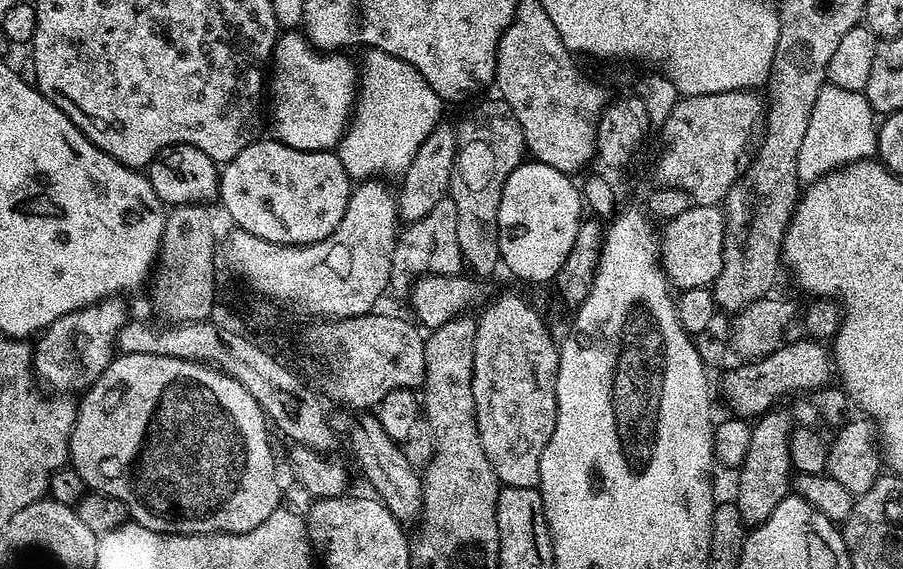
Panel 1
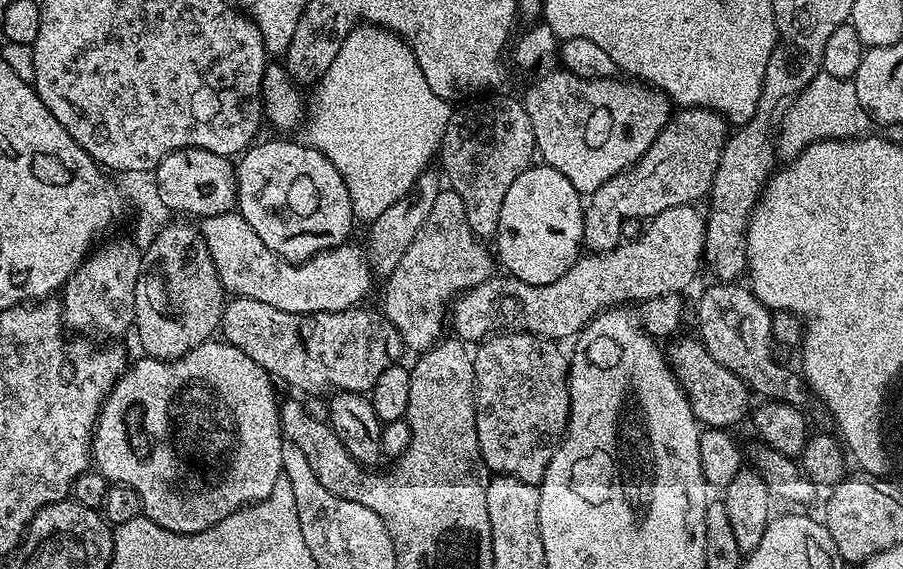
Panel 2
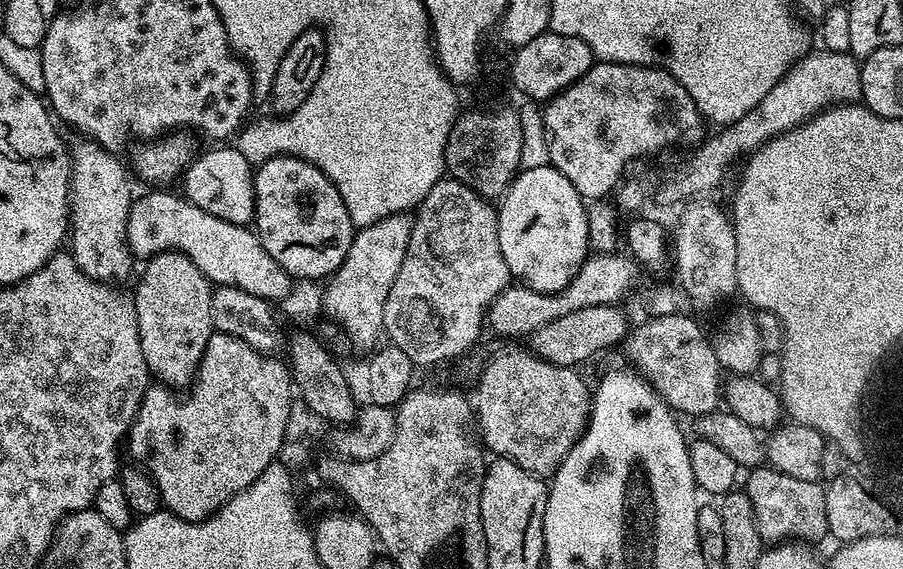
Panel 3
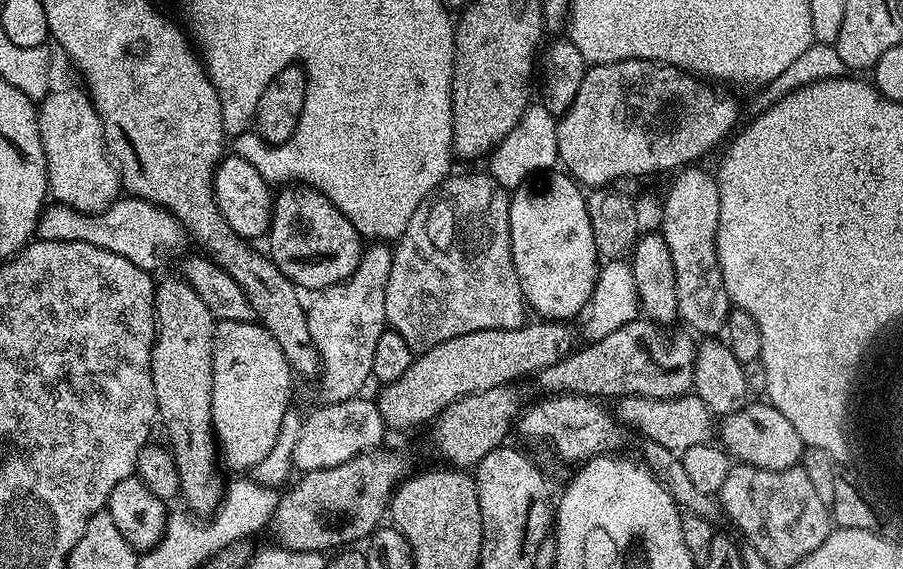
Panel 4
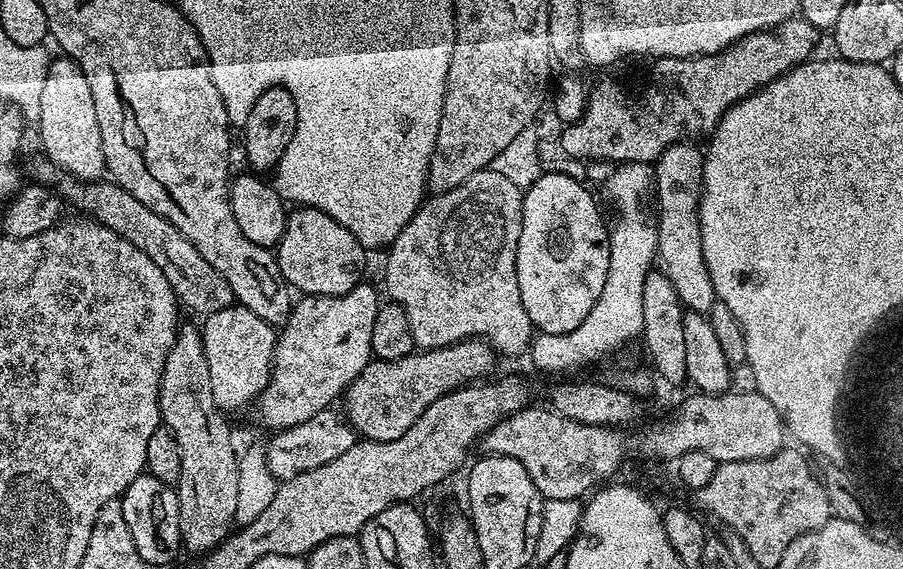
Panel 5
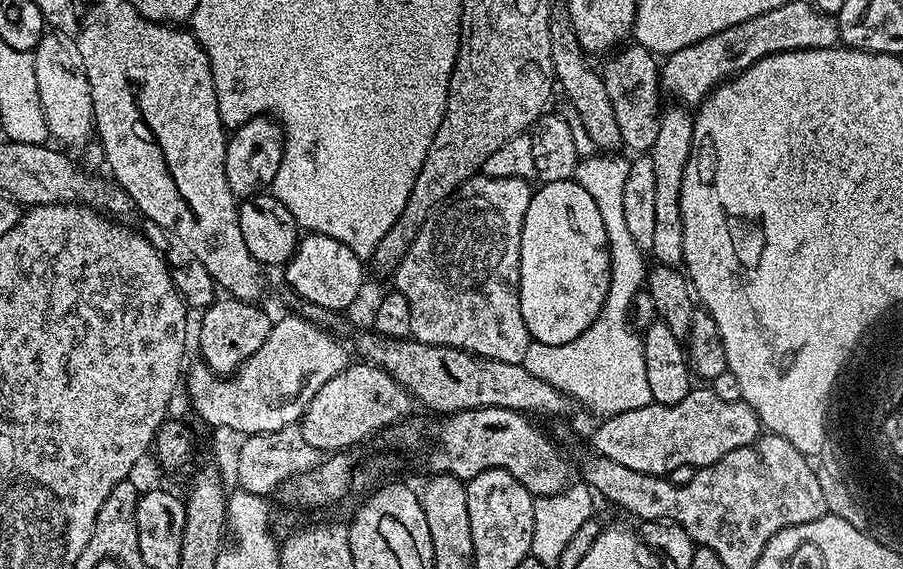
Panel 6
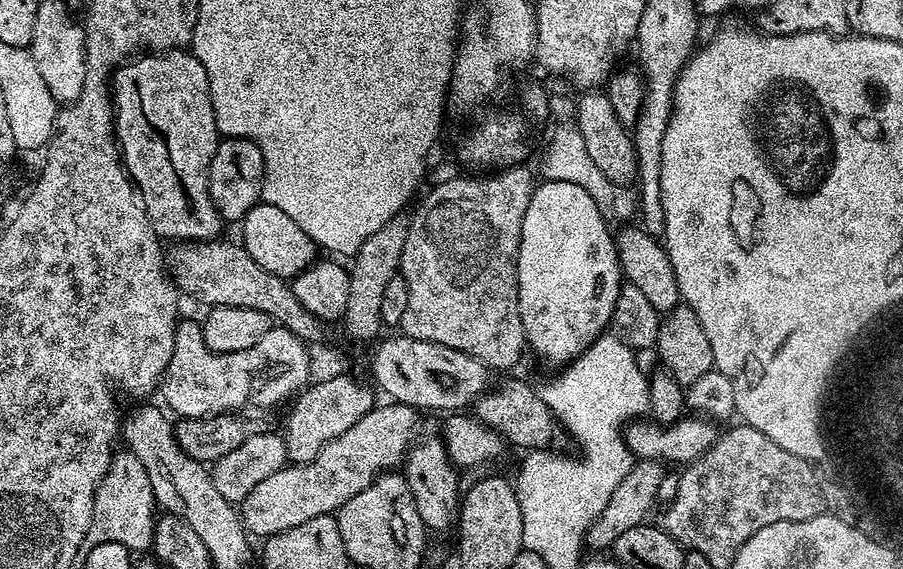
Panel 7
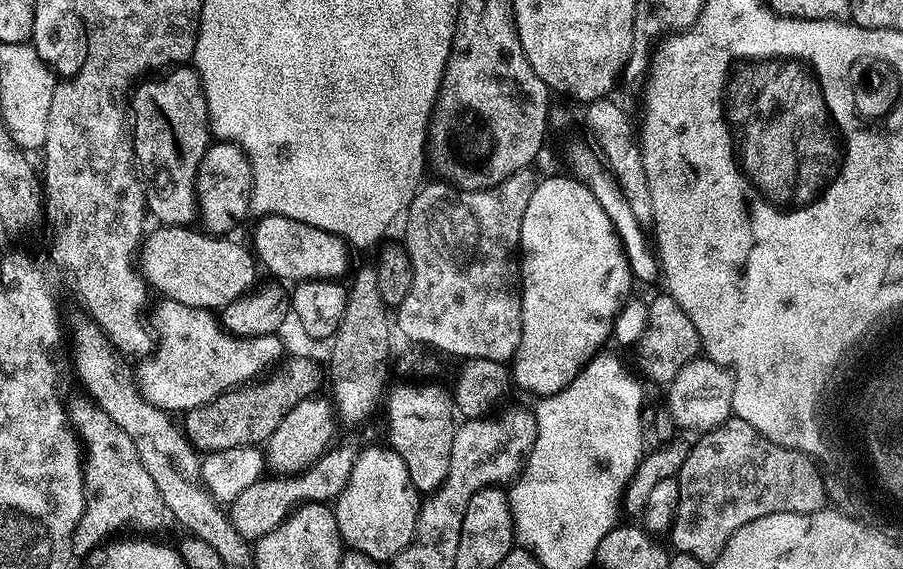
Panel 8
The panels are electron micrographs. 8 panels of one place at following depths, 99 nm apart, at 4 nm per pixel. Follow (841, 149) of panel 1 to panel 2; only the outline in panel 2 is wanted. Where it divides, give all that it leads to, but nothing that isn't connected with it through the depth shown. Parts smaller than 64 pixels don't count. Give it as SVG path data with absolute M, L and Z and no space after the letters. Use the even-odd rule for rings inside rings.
M823 70L796 95L787 108L788 113L781 124L779 121L778 135L775 137L779 159L784 162L790 162L799 152L806 150L806 146L819 140L847 140L869 131L870 117L862 102L858 102L855 83L836 78Z

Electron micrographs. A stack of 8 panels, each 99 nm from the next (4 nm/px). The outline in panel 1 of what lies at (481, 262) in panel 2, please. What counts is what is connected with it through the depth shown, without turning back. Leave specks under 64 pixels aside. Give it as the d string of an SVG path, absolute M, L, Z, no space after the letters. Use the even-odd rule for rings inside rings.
M446 198L426 214L426 218L418 218L407 225L408 228L399 233L392 255L391 291L407 293L417 276L428 273L459 276L465 271L462 250L458 246L458 210L454 210L454 202Z

